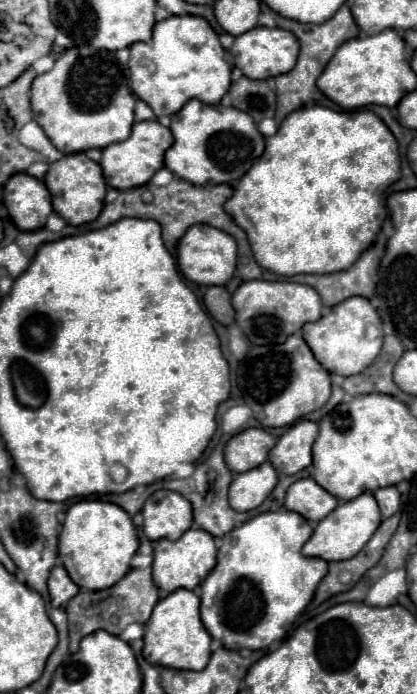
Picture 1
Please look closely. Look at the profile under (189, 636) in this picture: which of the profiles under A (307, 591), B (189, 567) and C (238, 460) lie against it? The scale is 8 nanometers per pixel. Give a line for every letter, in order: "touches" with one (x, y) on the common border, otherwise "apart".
A: touches (202, 621)
B: touches (182, 588)
C: apart

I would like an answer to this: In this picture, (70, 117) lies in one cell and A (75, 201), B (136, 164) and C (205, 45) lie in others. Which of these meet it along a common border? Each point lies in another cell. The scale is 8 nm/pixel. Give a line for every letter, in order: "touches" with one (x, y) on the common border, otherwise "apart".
A: touches (74, 152)
B: touches (121, 140)
C: touches (130, 86)

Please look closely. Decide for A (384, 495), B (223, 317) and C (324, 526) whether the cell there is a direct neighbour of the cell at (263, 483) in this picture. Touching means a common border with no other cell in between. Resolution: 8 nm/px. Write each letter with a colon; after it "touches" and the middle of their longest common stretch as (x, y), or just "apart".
A: apart
B: apart
C: apart

